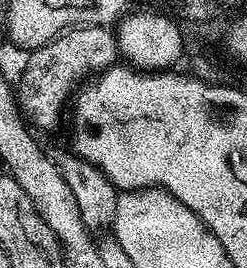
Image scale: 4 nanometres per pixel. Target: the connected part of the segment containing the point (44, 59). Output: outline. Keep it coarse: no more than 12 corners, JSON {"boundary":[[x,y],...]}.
{"boundary":[[106,25],[29,52],[17,106],[52,127],[76,84],[119,62]]}

